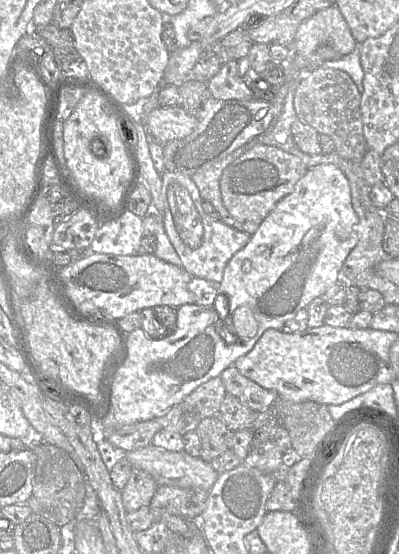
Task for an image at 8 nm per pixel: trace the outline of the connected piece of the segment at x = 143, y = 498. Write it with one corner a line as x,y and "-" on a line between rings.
133,468
127,484
121,490
123,505
127,512
148,507
158,487
149,473

